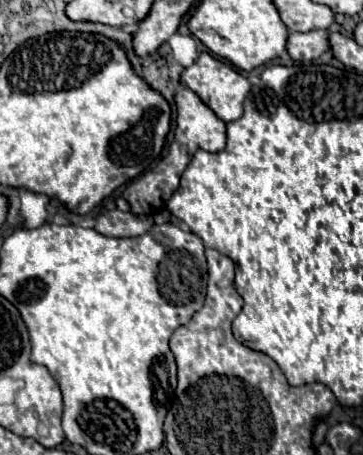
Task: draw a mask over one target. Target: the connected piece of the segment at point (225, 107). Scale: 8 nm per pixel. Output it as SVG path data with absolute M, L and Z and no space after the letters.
M201 53L199 59L181 73L181 83L185 83L225 123L235 121L243 115L243 101L251 91L249 81L241 73L237 73L235 69L231 69L209 53Z

